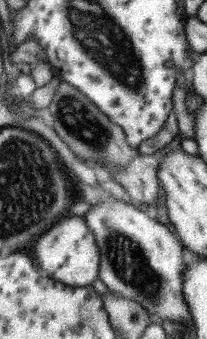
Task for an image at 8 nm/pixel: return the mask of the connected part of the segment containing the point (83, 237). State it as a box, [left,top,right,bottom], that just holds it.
[32,216,100,287]

